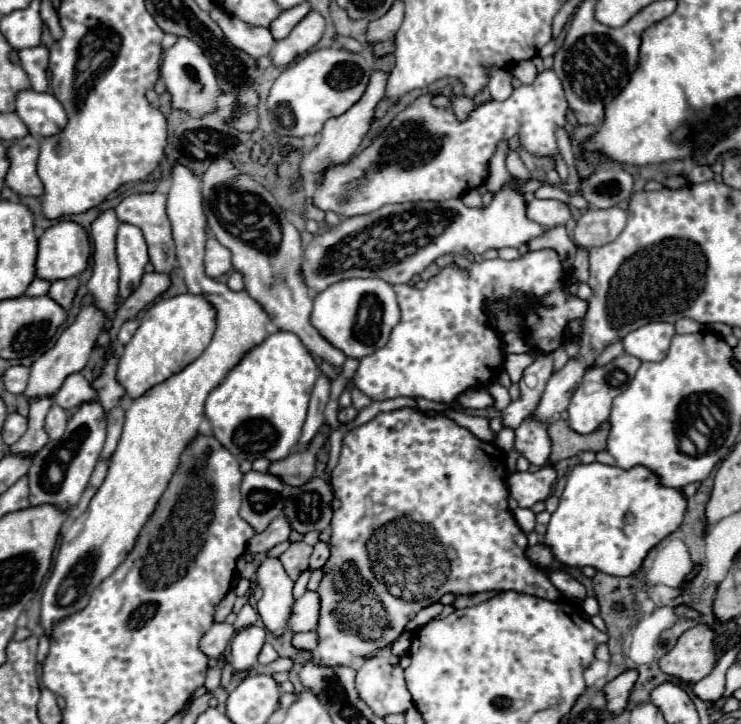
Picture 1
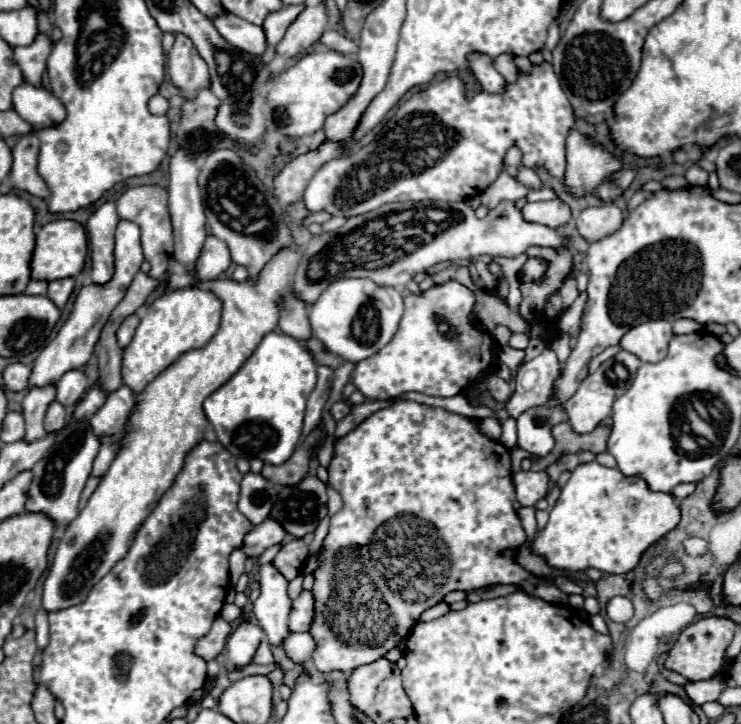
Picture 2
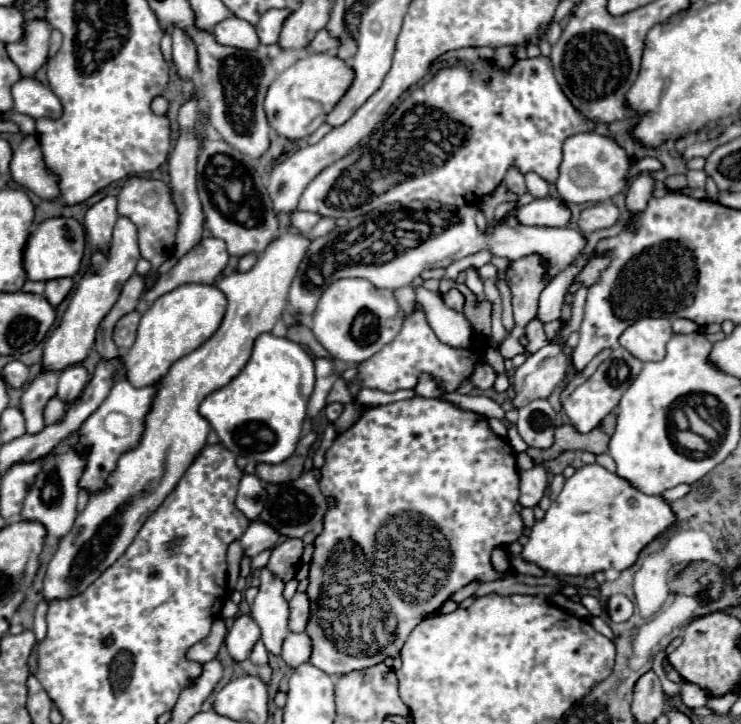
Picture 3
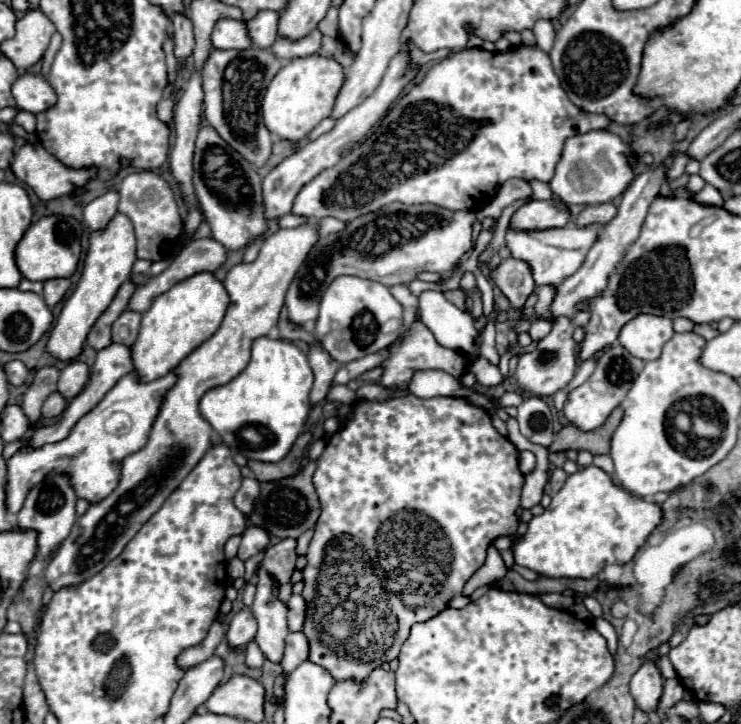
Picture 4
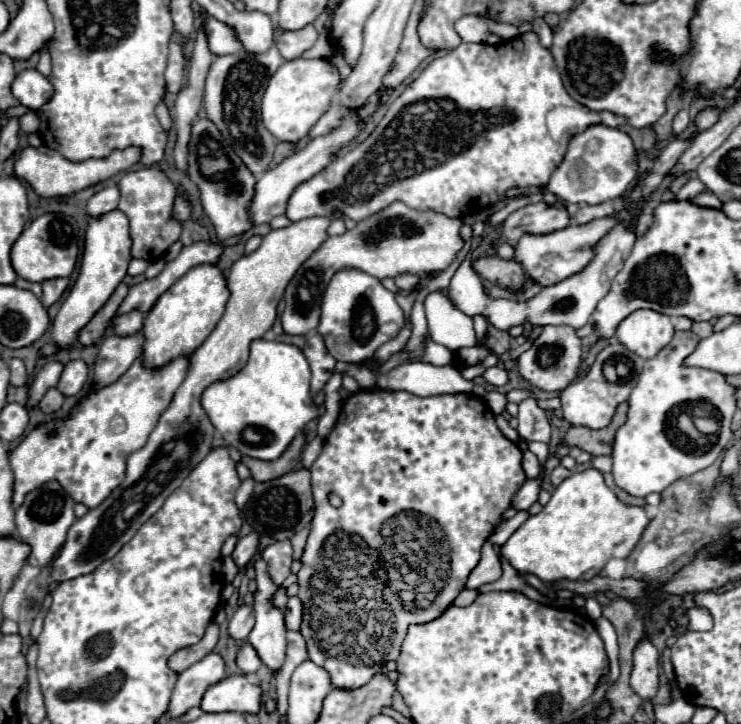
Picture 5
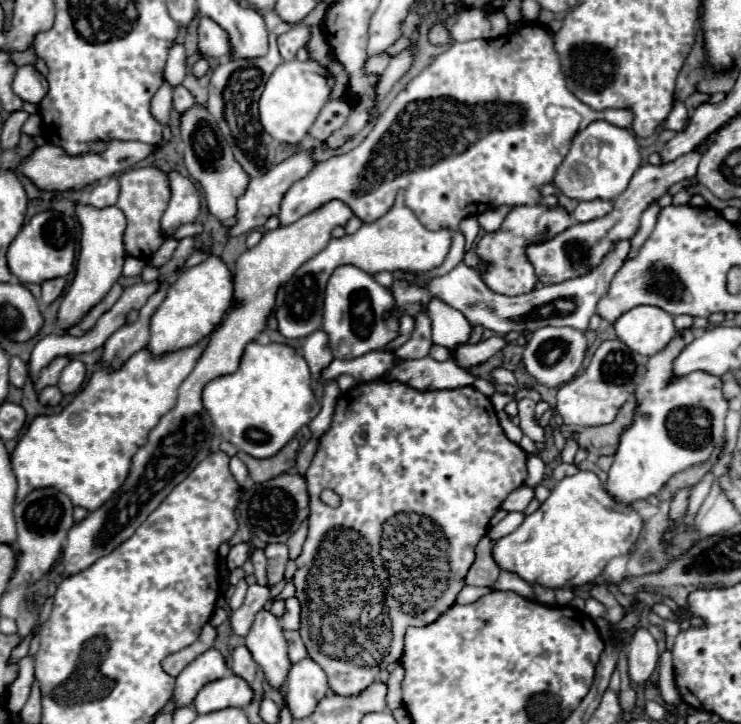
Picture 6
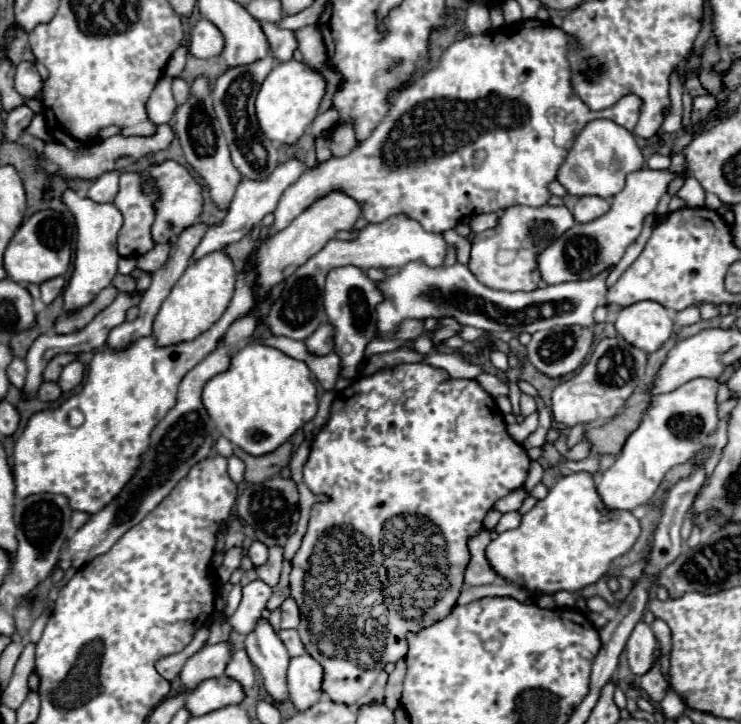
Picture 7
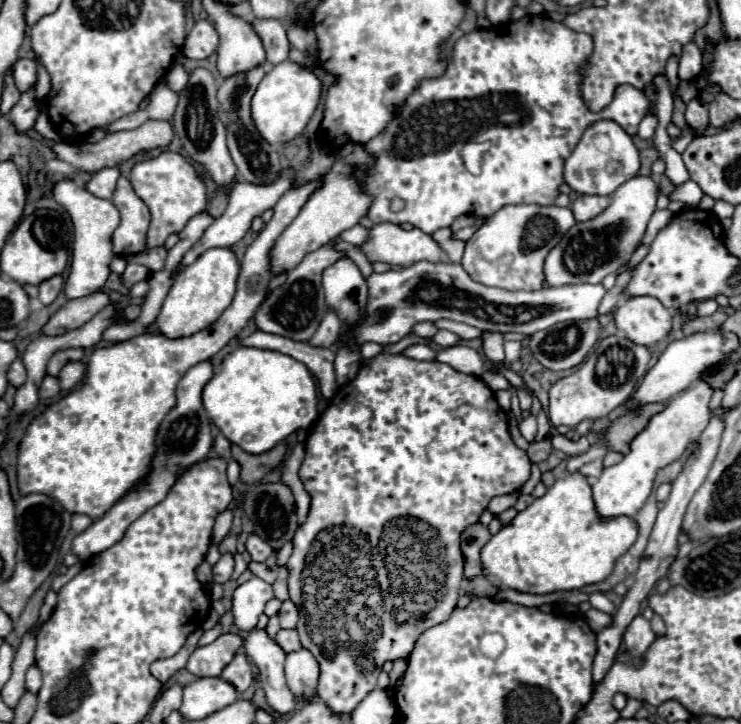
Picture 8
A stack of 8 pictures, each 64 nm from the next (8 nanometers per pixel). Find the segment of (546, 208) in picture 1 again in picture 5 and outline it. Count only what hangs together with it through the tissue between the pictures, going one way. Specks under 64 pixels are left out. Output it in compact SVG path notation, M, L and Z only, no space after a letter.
M536 202L512 212L502 224L502 236L514 246L522 232L526 234L548 234L570 224L568 210L562 202L546 204Z

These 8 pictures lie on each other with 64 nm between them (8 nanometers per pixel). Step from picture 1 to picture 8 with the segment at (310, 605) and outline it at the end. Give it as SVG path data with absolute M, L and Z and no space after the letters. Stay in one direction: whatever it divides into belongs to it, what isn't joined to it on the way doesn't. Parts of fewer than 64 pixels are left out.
M284 600L278 616L280 616L280 626L282 626L282 628L294 628L296 622L298 622L296 604L292 604L292 600Z

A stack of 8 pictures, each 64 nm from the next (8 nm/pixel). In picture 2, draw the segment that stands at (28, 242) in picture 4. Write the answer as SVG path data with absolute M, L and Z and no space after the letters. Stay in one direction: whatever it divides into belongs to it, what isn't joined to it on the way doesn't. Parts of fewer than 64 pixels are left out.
M54 220L46 226L42 226L40 234L36 236L36 248L32 256L32 278L34 280L60 280L68 276L76 276L84 268L88 252L88 238L82 224L74 220Z

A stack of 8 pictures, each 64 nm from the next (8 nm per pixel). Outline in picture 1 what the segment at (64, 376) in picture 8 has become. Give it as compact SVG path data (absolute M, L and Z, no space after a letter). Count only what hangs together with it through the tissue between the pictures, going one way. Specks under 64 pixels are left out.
M72 374L66 378L62 388L54 396L54 404L58 404L64 410L78 408L82 402L88 402L96 398L96 390L82 374Z

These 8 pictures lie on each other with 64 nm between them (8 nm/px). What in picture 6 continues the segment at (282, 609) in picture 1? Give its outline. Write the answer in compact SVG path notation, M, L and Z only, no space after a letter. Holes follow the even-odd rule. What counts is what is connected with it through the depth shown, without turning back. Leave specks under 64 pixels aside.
M254 550L252 556L250 556L252 564L254 564L254 576L258 580L258 584L264 584L268 586L268 580L264 576L264 568L266 568L266 556L264 556L264 550ZM260 610L246 636L246 646L256 664L264 670L266 680L280 688L288 676L288 642L280 628L280 618L268 610Z

